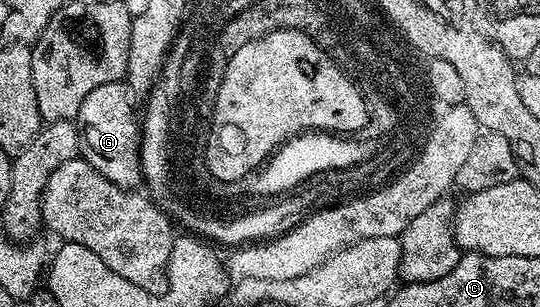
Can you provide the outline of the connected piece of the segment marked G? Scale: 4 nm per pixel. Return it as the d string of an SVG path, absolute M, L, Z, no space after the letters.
M119 81L100 85L100 89L92 89L88 97L84 97L84 105L80 105L77 117L78 150L92 169L96 169L112 185L134 189L143 182L141 149L142 132L140 115L134 112L135 100L126 92L125 82Z

